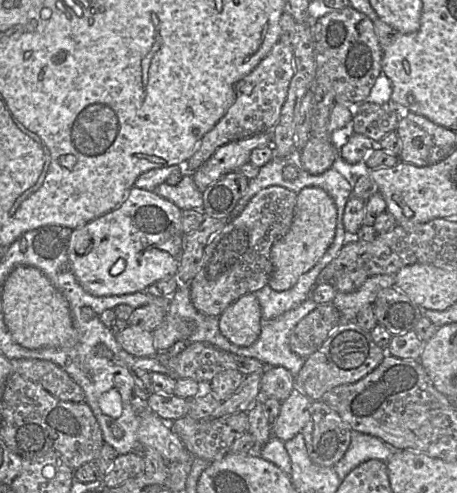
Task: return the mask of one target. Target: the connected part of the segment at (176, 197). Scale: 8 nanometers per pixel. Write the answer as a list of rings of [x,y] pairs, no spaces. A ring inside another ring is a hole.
[[[193,174],[184,175],[176,185],[164,182],[156,187],[155,193],[181,210],[194,209],[204,213],[202,192],[195,185]]]

